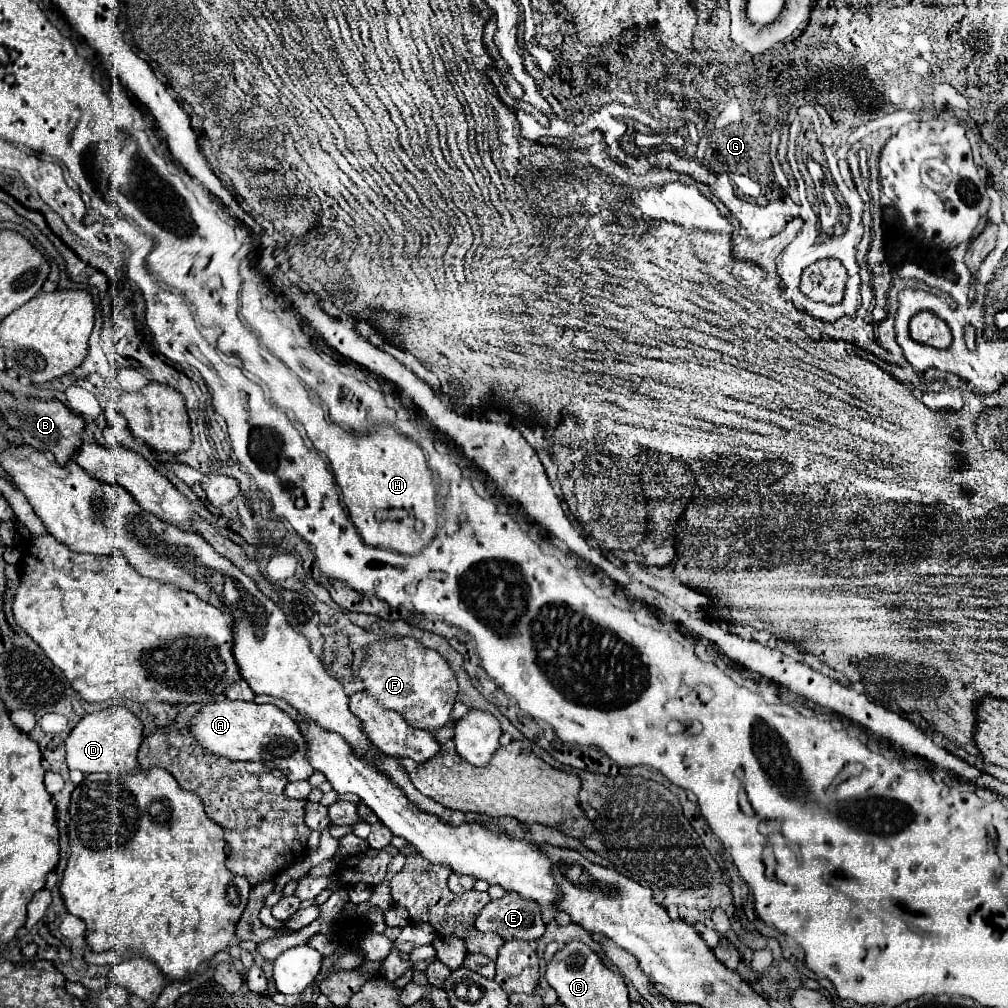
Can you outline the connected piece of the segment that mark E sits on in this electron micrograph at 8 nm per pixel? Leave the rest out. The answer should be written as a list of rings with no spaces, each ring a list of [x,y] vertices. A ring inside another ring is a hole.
[[[506,893],[502,899],[490,901],[476,919],[478,931],[494,931],[504,941],[536,941],[544,935],[540,905],[518,893]]]

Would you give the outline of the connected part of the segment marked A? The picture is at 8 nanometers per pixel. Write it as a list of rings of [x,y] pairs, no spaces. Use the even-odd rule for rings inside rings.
[[[222,701],[202,707],[196,723],[190,727],[192,735],[210,753],[230,761],[258,761],[266,767],[278,769],[288,781],[306,781],[314,773],[306,759],[306,739],[298,725],[276,705],[258,705],[254,701]]]

